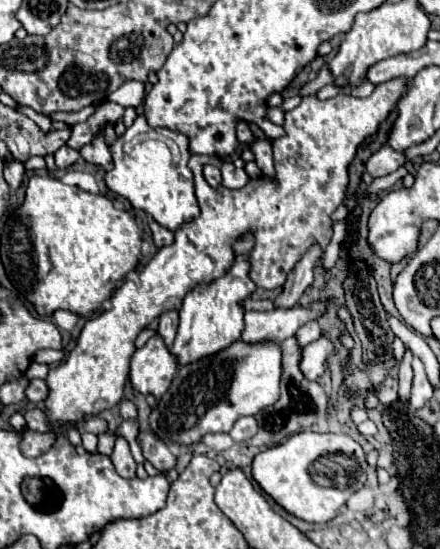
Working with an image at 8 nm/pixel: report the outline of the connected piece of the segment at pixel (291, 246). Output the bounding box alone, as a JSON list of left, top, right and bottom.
[23,79,407,457]

